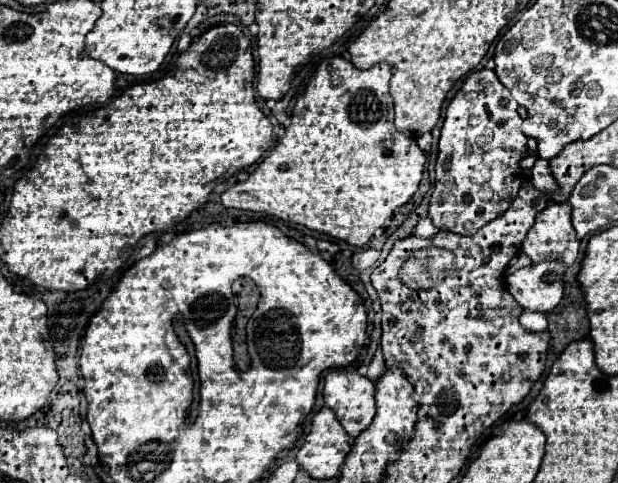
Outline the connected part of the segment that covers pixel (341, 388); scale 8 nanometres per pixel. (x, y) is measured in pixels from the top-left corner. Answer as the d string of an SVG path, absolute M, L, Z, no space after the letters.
M330 371L324 377L324 403L340 419L344 431L356 439L376 413L374 383L356 371Z

